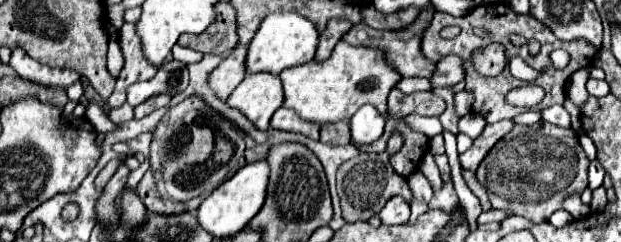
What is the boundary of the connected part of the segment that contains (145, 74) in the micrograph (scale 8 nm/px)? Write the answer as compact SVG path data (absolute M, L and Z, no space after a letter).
M125 22L121 32L119 32L119 44L121 44L121 50L123 50L123 56L125 56L125 66L121 70L121 76L117 78L113 94L109 96L111 108L119 108L125 102L125 88L127 86L139 82L139 80L149 80L157 72L157 66L153 66L145 58L139 42L141 42L141 38L137 34L135 24Z

